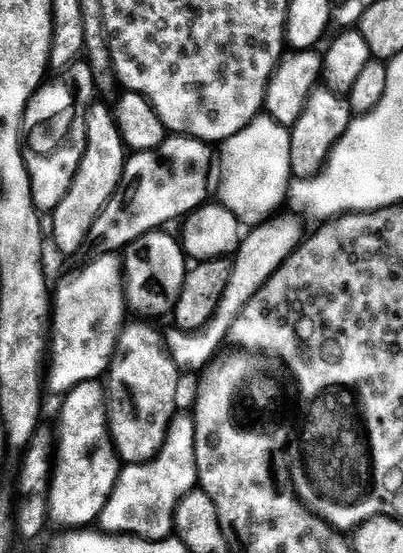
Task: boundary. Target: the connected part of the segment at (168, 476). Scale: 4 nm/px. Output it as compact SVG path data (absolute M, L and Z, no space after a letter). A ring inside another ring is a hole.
M188 411L181 412L173 420L169 428L169 437L161 448L161 453L150 464L142 468L120 469L117 481L121 483L121 492L117 496L110 493L108 497L113 499L113 504L108 501L105 505L109 508L109 516L100 524L104 528L109 524L106 532L110 534L133 534L133 524L137 524L137 534L145 534L150 531L149 520L161 520L161 508L169 504L169 500L178 500L186 491L185 483L191 481L197 475L197 455L195 454L195 422ZM133 496L141 496L141 500L133 500Z

